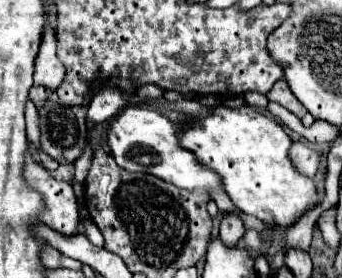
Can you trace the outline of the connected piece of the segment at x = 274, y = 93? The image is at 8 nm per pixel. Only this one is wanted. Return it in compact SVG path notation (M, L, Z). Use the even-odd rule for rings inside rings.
M285 80L275 82L275 86L269 90L267 98L269 98L271 102L277 102L277 104L285 106L285 108L287 108L289 112L293 112L297 118L303 118L303 116L307 114L307 110L305 110L303 104L293 96L293 92L291 92L291 88L289 88L289 84L287 84Z

